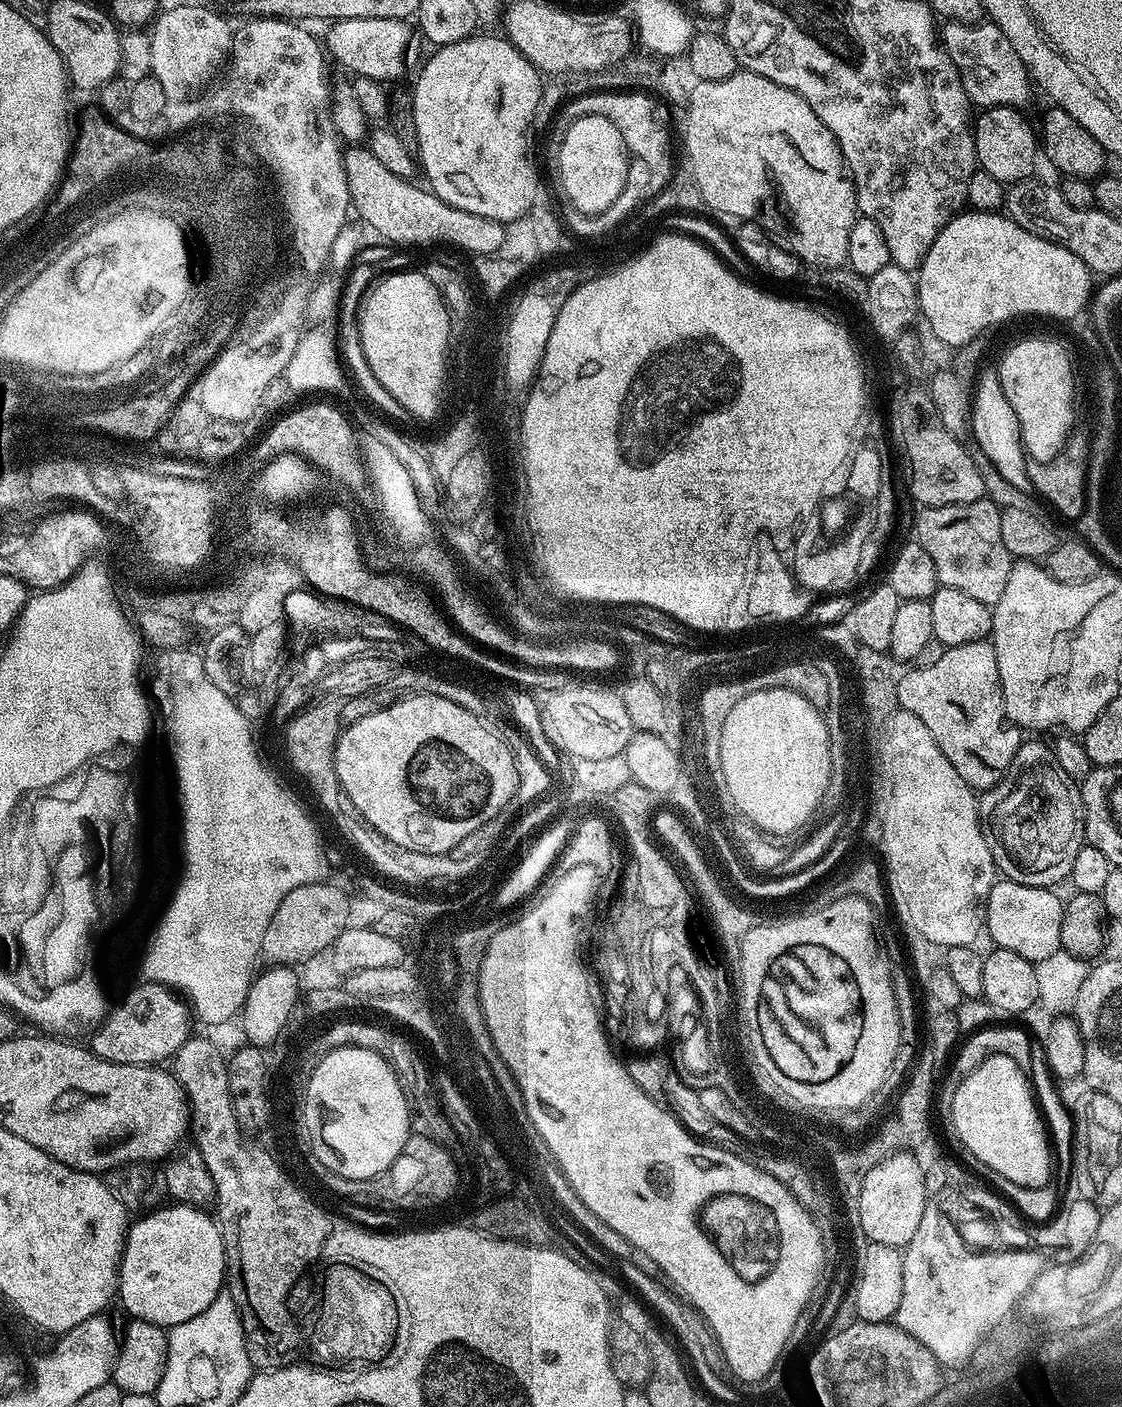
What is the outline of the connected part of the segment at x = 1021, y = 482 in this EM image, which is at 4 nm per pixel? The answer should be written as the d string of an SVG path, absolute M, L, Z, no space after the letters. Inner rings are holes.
M992 365L983 367L979 373L978 384L973 393L972 422L970 430L972 438L979 444L981 451L998 470L998 478L1014 489L1029 495L1033 493L1033 484L1028 474L1028 455L1021 442L1021 428L1018 426L1017 415L1007 402L1005 391L1002 390L999 369Z

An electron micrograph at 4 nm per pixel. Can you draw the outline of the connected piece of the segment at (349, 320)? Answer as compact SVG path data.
M356 266L347 273L346 279L342 285L342 291L338 296L338 311L334 316L334 319L336 319L336 331L334 331L336 346L343 367L350 377L351 383L356 383L357 386L360 387L361 394L373 404L374 407L372 408L375 409L381 417L391 421L393 425L407 430L412 424L410 414L398 402L398 398L394 398L394 394L390 394L390 390L386 390L386 386L382 386L382 382L378 382L378 378L374 374L374 370L370 370L370 362L366 362L366 354L362 350L362 338L360 337L360 310L362 301L369 291L370 285L373 283L373 280L371 280L372 272L368 268L357 268Z

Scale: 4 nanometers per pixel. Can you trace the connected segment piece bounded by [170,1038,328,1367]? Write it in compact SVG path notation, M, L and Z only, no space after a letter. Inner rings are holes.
M190 1038L184 1043L179 1050L177 1050L174 1059L171 1061L170 1068L174 1073L176 1081L184 1087L184 1094L188 1098L188 1107L190 1109L190 1136L191 1139L196 1139L194 1144L195 1151L202 1154L202 1158L206 1162L206 1170L210 1170L210 1178L214 1178L216 1183L216 1199L214 1201L215 1219L220 1226L220 1237L224 1243L224 1267L226 1269L226 1286L229 1291L234 1292L236 1298L236 1305L238 1306L238 1314L242 1322L242 1330L244 1331L244 1341L246 1342L246 1354L250 1358L252 1367L256 1365L275 1363L276 1356L272 1354L272 1348L276 1348L276 1343L282 1342L286 1339L286 1332L284 1327L288 1324L288 1295L292 1292L292 1287L296 1284L296 1278L300 1272L300 1267L311 1269L319 1260L324 1251L324 1243L326 1242L324 1236L324 1228L328 1228L328 1224L324 1224L324 1216L320 1216L320 1212L316 1212L316 1208L312 1208L312 1204L308 1204L308 1200L304 1200L304 1196L300 1196L300 1192L296 1192L296 1188L292 1188L292 1184L284 1184L284 1176L280 1173L275 1173L272 1169L272 1160L268 1160L268 1156L264 1156L264 1152L255 1152L254 1149L245 1147L240 1144L240 1136L236 1136L236 1128L232 1128L232 1115L229 1112L228 1106L224 1103L224 1096L227 1092L227 1086L202 1086L202 1056L210 1056L212 1051L217 1048L213 1041L196 1040ZM248 1268L264 1268L264 1280L240 1280L240 1276L244 1276L248 1272Z

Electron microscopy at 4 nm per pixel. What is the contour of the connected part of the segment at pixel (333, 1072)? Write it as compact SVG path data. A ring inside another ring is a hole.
M355 1046L325 1051L305 1086L303 1117L314 1157L346 1179L373 1180L381 1175L398 1158L411 1129L400 1076L377 1052Z

